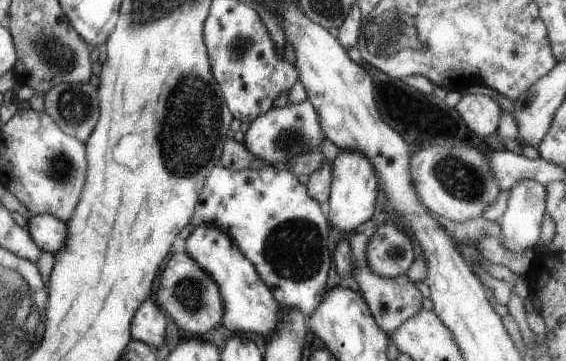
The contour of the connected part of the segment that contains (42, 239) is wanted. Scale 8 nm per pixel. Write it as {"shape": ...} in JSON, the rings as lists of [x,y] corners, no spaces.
{"shape":[[[49,214],[31,216],[27,220],[30,226],[28,231],[40,250],[58,254],[68,237],[67,223]]]}

